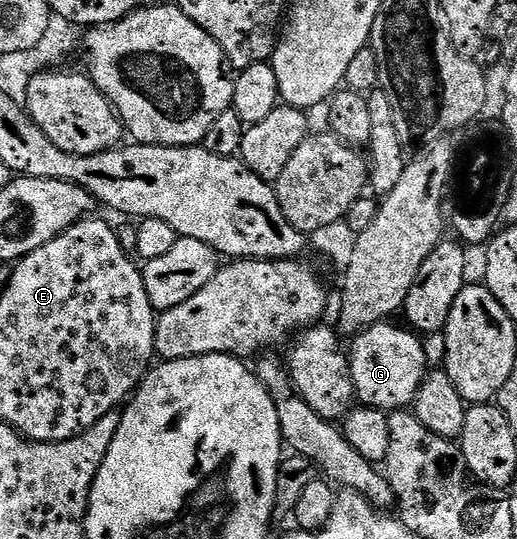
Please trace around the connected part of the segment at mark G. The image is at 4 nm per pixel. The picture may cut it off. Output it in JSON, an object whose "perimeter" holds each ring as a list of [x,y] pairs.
{"perimeter":[[[391,322],[373,324],[358,333],[354,337],[355,345],[351,350],[349,348],[356,397],[366,407],[377,408],[388,414],[414,405],[415,396],[429,371],[427,352],[419,341],[422,339],[414,331],[403,328],[394,328]]]}

